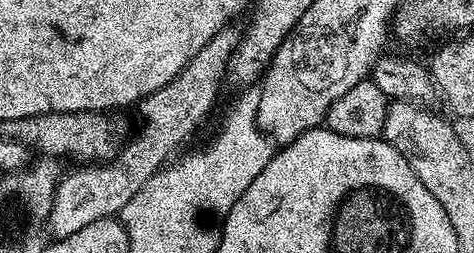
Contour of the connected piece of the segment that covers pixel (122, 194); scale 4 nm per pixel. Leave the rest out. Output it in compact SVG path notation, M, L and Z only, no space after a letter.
M230 26L219 30L219 34L215 34L215 38L211 38L211 42L187 62L176 78L136 105L135 112L141 115L141 125L137 128L137 137L126 148L124 145L111 160L96 166L78 167L81 168L78 172L62 177L49 215L54 237L75 234L75 230L83 230L83 226L91 226L91 222L116 217L123 206L127 206L127 202L149 184L151 177L166 167L168 156L208 118L217 102L221 83L227 80L229 59L241 40L241 32L235 28Z

